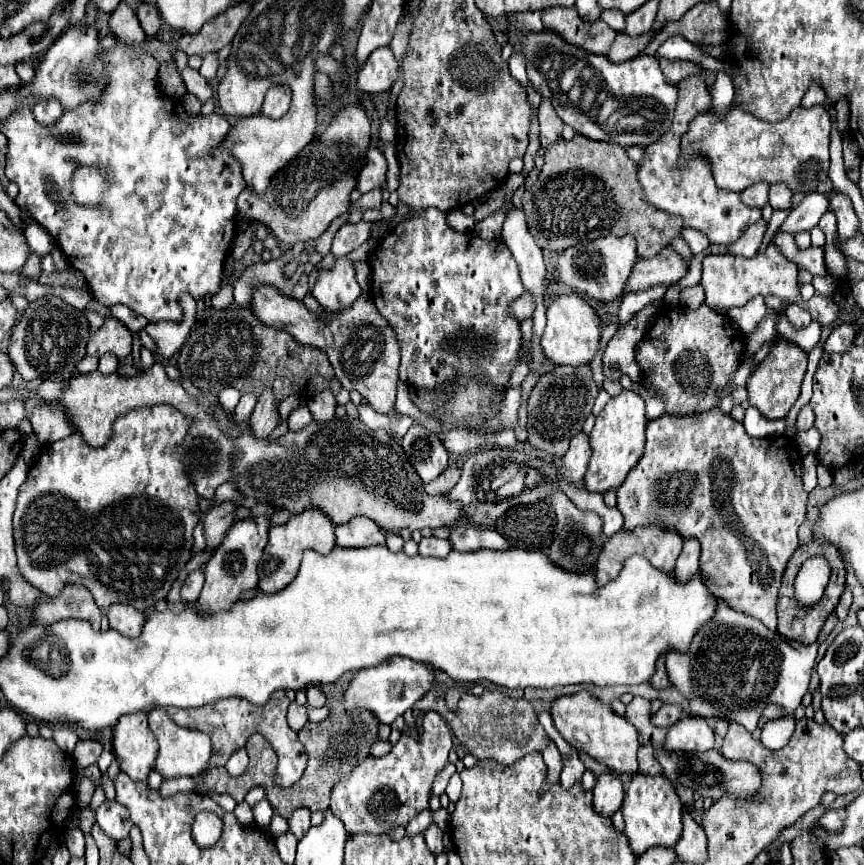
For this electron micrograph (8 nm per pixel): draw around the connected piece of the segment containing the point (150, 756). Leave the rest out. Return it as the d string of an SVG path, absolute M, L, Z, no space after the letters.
M145 713L119 719L113 729L113 753L123 773L133 781L145 781L155 767L157 741L149 731Z

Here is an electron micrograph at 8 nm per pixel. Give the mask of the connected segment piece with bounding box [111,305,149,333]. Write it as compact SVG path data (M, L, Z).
M113 305L113 307L111 307L111 313L113 313L113 317L117 317L131 333L143 331L143 329L147 327L147 323L149 323L145 317L133 313L133 311L131 311L129 307L125 307L125 305Z

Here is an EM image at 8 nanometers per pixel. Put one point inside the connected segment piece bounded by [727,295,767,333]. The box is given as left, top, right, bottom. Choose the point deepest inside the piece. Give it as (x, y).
(745, 318)

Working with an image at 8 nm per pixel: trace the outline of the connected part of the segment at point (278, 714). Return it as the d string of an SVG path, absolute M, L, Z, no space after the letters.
M283 691L275 693L275 697L271 697L271 701L263 707L255 707L249 701L241 699L241 697L233 697L233 699L221 699L217 703L199 707L199 709L179 709L179 707L169 707L167 713L169 717L185 727L185 729L193 729L193 731L201 731L205 735L211 737L213 741L213 755L209 761L209 767L219 767L225 765L227 759L245 745L245 741L253 735L253 733L261 733L271 747L275 749L277 757L279 757L279 765L277 765L277 783L281 787L289 787L293 785L297 779L301 779L303 771L305 771L305 763L307 763L307 755L303 751L303 745L297 739L297 733L287 725L287 707L289 707L289 699Z

